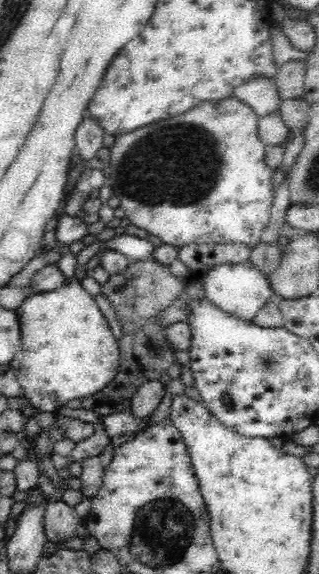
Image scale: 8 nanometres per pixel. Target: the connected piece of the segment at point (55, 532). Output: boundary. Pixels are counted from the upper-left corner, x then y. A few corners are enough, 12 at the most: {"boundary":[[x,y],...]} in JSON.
{"boundary":[[48,502],[44,512],[47,540],[65,543],[76,535],[75,508]]}

